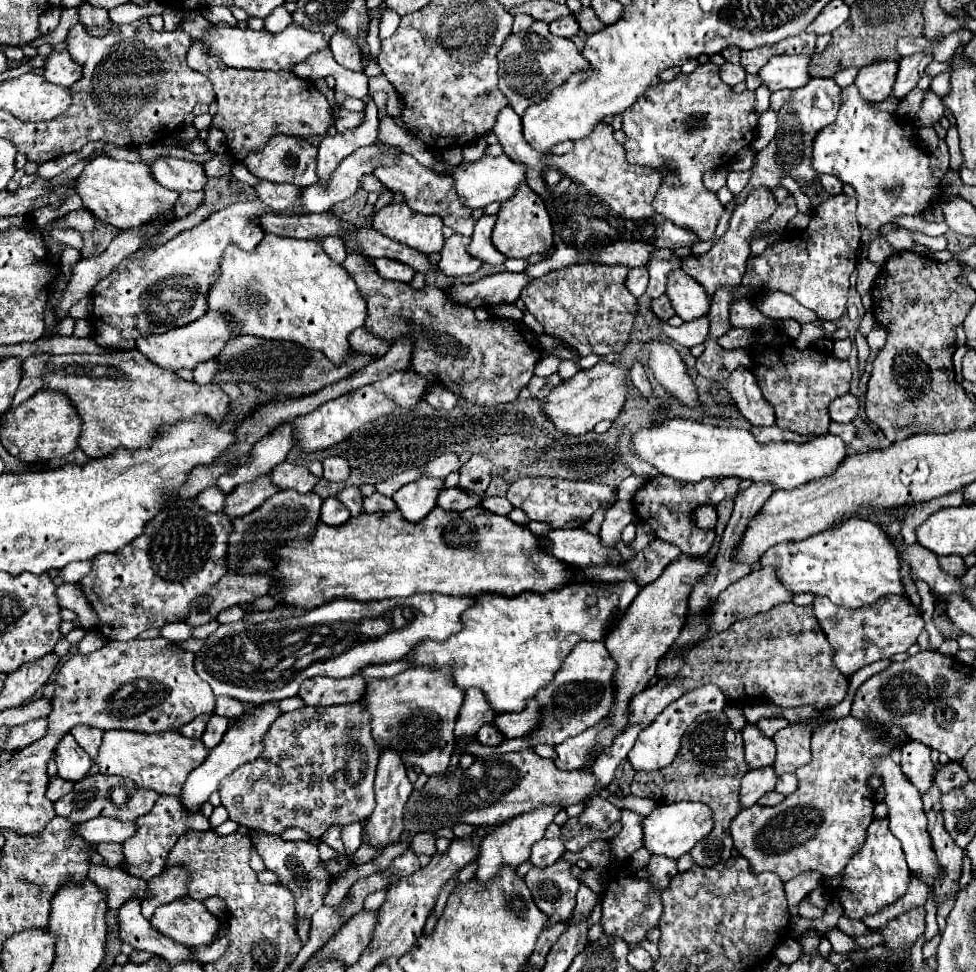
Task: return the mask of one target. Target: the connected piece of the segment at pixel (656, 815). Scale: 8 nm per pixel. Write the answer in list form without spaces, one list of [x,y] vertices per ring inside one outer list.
[[[675,802],[661,804],[643,820],[645,830],[645,848],[651,854],[663,854],[669,858],[681,858],[687,854],[699,840],[711,834],[713,830],[713,810],[703,802]]]

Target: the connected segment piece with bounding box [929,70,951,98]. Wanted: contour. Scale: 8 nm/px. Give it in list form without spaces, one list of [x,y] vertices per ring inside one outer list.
[[[947,70],[947,72],[939,74],[939,76],[935,76],[935,78],[931,80],[929,90],[931,90],[931,92],[935,92],[939,98],[941,98],[941,96],[945,96],[945,92],[949,92],[949,72],[951,72],[951,70]]]

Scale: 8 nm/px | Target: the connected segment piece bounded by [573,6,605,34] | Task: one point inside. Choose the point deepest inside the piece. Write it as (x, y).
(588, 22)

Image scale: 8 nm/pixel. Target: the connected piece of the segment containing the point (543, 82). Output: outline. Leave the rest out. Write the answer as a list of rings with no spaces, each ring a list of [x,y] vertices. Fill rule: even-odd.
[[[533,22],[529,30],[509,34],[499,50],[499,90],[507,96],[509,106],[521,116],[531,104],[537,104],[549,96],[555,88],[563,86],[571,74],[589,70],[591,64],[581,56],[569,38],[559,38],[549,32],[545,22]]]

